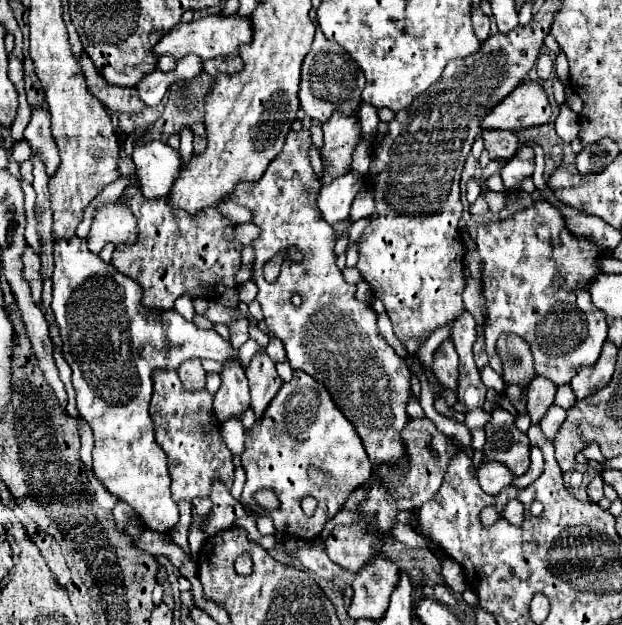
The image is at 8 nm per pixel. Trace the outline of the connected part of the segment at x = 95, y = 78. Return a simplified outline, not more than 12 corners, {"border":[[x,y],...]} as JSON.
{"border":[[81,54],[81,70],[109,110],[135,116],[145,108],[137,88],[115,88],[91,58]]}

